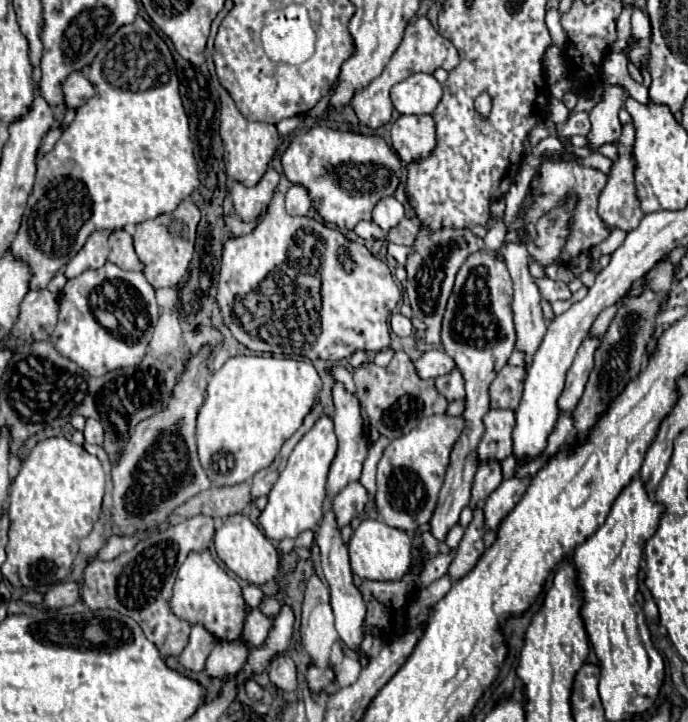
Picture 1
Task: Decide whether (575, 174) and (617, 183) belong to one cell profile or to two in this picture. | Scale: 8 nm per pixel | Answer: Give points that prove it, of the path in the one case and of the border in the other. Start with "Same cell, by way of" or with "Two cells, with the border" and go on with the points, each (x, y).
Two cells, with the border (608, 173), (608, 183), (600, 194), (597, 211), (600, 218), (608, 225), (608, 228), (613, 230)

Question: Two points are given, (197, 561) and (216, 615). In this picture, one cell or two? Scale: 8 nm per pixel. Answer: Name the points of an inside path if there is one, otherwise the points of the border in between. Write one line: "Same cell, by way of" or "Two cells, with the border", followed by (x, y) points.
Same cell, by way of (214, 589)

